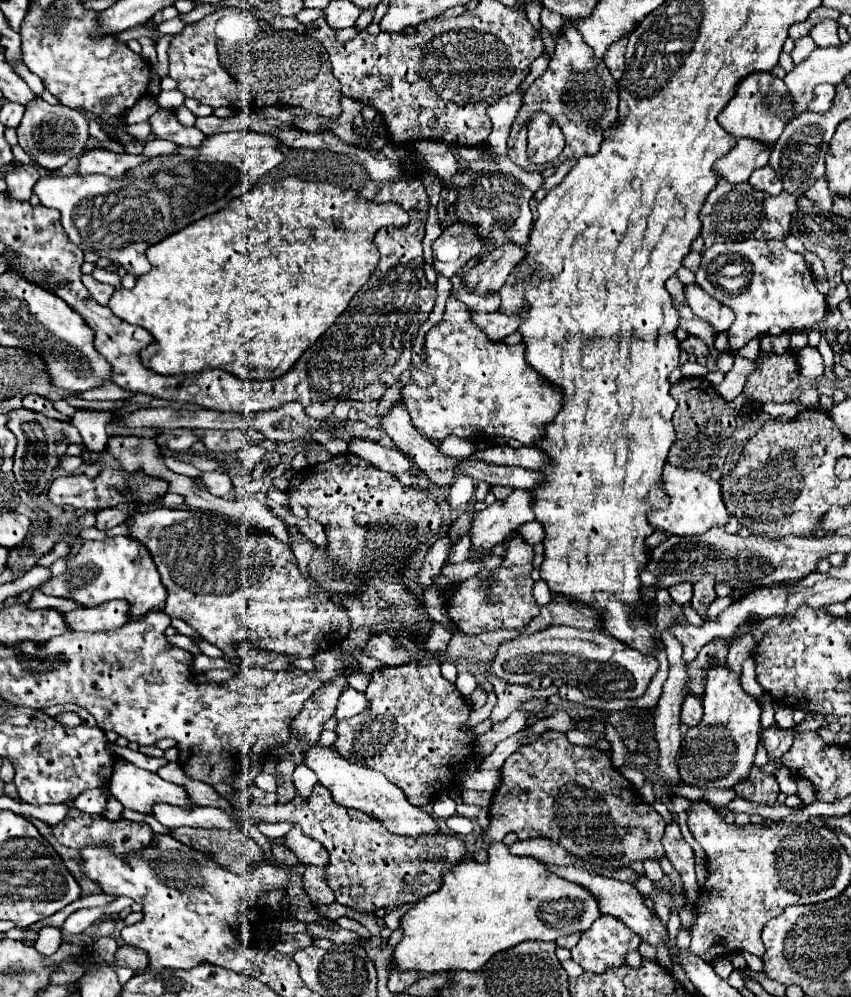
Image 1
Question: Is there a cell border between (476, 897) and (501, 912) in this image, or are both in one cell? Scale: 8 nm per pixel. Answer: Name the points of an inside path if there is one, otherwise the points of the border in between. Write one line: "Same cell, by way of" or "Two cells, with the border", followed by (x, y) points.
Same cell, by way of (489, 905)

